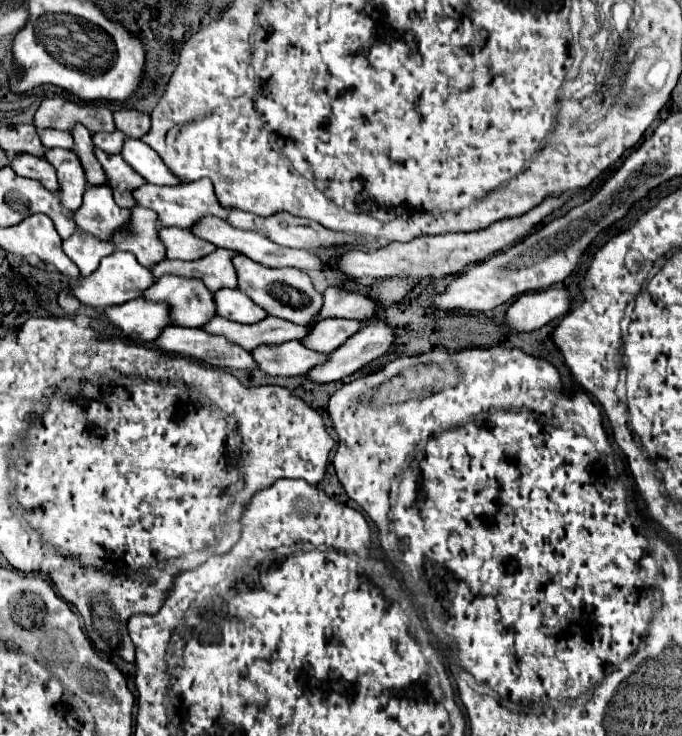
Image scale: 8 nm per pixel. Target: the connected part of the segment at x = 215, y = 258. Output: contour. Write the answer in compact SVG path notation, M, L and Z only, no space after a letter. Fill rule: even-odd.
M216 249L198 261L170 261L164 259L150 267L154 279L162 275L178 275L184 279L200 279L212 293L222 287L236 289L236 273L232 265L234 251Z

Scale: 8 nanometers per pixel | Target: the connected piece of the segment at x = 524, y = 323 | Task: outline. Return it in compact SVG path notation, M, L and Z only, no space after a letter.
M544 289L518 297L504 315L504 327L512 333L530 333L552 319L562 317L570 307L566 289Z

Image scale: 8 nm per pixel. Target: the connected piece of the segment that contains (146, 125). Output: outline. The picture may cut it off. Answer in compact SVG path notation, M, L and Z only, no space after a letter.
M120 109L114 113L114 123L126 137L140 139L150 129L150 115L134 109Z

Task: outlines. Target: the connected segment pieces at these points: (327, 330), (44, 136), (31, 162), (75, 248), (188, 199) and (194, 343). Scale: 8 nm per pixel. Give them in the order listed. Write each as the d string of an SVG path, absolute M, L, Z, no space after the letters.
M326 319L318 321L318 325L310 327L308 335L300 339L302 345L306 345L312 351L328 355L338 345L342 345L348 337L352 337L360 329L358 321L348 319Z
M36 129L42 145L46 149L52 147L62 147L62 149L70 149L70 133L68 131L58 131L58 129Z
M20 153L20 155L14 155L8 161L8 165L18 175L40 181L48 191L58 191L58 181L56 181L54 167L44 157L36 157L36 155L30 155L30 153Z
M74 233L74 237L68 237L62 247L64 247L64 253L76 263L82 277L90 275L98 267L102 257L116 251L116 247L110 241L100 241L90 235L84 237L80 233Z
M198 179L192 183L180 183L180 185L172 185L172 187L158 187L158 185L146 183L138 189L134 189L132 197L134 197L136 205L152 209L158 215L158 221L162 227L188 229L194 225L196 219L200 219L204 215L216 215L222 219L226 219L226 215L228 215L228 211L222 205L218 205L218 199L214 197L214 189L208 179Z
M164 327L154 339L154 345L164 353L196 359L220 369L256 369L258 365L242 347L226 341L224 337L208 335L202 329Z

